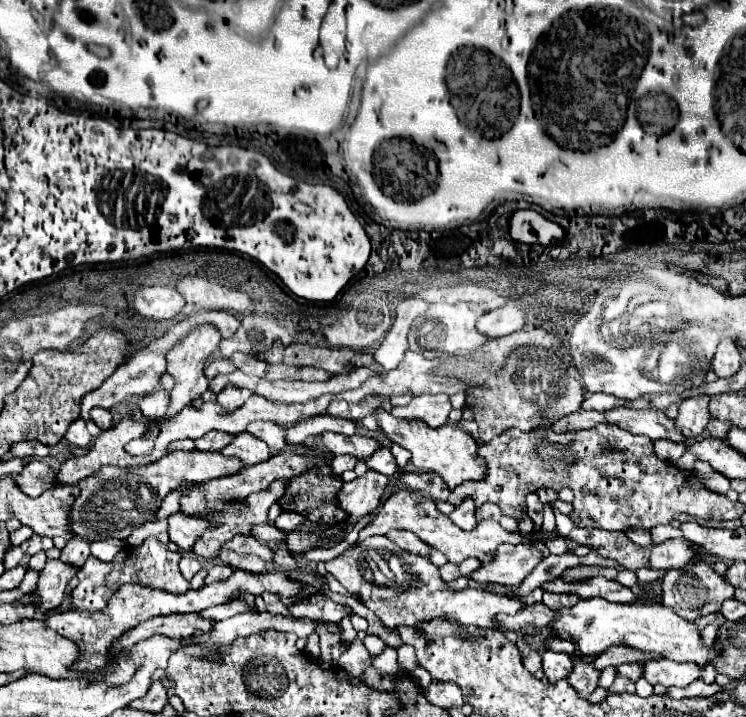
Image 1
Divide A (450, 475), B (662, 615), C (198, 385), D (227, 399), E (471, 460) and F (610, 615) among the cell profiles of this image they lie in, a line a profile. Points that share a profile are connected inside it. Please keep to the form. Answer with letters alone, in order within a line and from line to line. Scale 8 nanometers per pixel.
A E
B F
C
D

